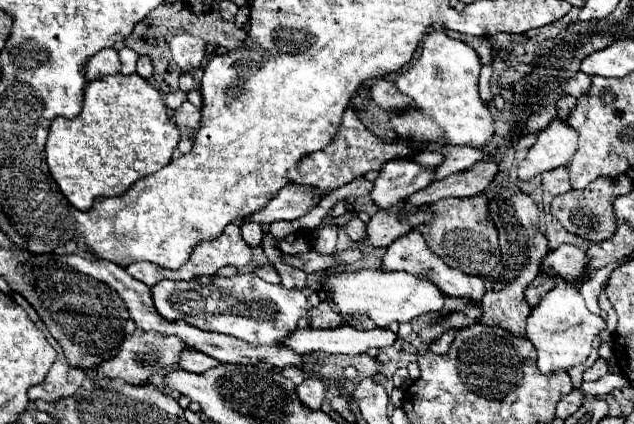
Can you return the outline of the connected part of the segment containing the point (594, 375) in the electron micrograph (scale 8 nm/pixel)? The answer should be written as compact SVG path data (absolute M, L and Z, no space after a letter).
M597 360L597 362L595 362L595 366L593 366L589 372L583 372L583 380L587 380L587 382L593 382L593 380L597 380L597 378L605 376L607 372L609 372L609 370L607 370L605 362Z

